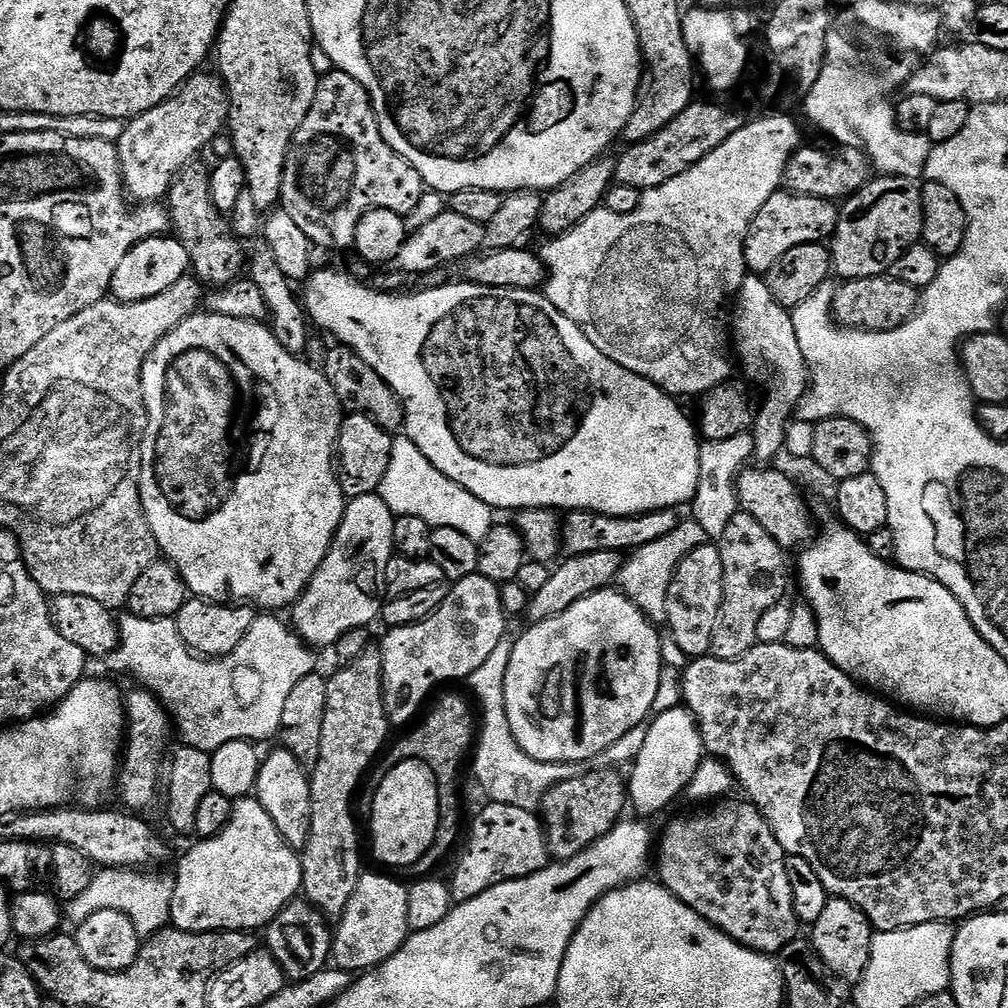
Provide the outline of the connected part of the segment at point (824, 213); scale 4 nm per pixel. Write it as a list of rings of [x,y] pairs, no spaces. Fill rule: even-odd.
[[[781,190],[774,193],[758,210],[750,230],[744,239],[744,267],[752,274],[766,274],[782,254],[794,250],[794,246],[806,246],[827,241],[836,230],[838,208],[833,201],[809,196],[795,196]]]

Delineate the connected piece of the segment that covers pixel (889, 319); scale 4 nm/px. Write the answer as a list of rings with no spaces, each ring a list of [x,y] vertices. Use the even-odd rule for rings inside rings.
[[[891,275],[845,280],[836,288],[836,297],[832,300],[832,318],[841,328],[857,332],[893,332],[916,315],[920,306],[920,298],[921,293],[917,289],[893,280]]]

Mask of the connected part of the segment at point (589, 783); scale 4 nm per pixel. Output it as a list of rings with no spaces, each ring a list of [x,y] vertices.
[[[615,768],[602,770],[600,773],[588,774],[588,776],[577,780],[558,783],[544,795],[540,816],[544,825],[549,855],[555,861],[568,861],[570,858],[577,857],[578,854],[588,849],[594,841],[610,834],[610,830],[614,830],[617,824],[621,823],[622,817],[625,815],[625,813],[623,814],[624,807],[626,809],[629,807],[630,797],[625,777],[622,778],[619,774],[621,773]]]

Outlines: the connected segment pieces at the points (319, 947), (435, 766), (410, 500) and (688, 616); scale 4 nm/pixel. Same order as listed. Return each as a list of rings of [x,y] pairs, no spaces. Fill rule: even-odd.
[[[297,898],[287,904],[266,929],[268,935],[267,951],[282,966],[285,977],[289,981],[309,980],[314,974],[325,971],[329,967],[332,954],[333,929],[328,928],[329,921],[317,912],[307,900]]]
[[[448,696],[445,700],[440,700],[436,704],[436,709],[425,718],[421,719],[419,723],[415,725],[416,729],[413,730],[409,736],[404,736],[396,745],[393,743],[391,747],[387,749],[389,765],[401,764],[403,760],[418,760],[421,764],[425,764],[426,767],[434,774],[436,779],[436,785],[438,786],[438,794],[440,795],[440,821],[438,822],[438,830],[436,831],[436,837],[434,842],[430,846],[430,850],[426,850],[426,854],[422,854],[422,858],[418,858],[418,862],[414,862],[406,869],[407,875],[412,875],[413,881],[422,880],[433,875],[432,872],[444,859],[448,856],[448,851],[457,844],[462,836],[462,828],[460,832],[460,796],[456,791],[460,788],[460,767],[469,759],[470,753],[474,748],[474,741],[478,736],[478,720],[475,716],[472,717],[472,708],[463,700],[460,696]]]
[[[406,434],[392,442],[390,467],[378,493],[396,516],[420,517],[433,528],[459,530],[471,541],[480,543],[494,526],[494,510],[452,479],[446,478]]]
[[[715,543],[698,546],[678,566],[674,582],[670,582],[670,594],[666,600],[667,631],[678,642],[682,654],[689,658],[711,653],[714,630],[720,621],[722,598],[724,597],[724,575],[722,554]]]

